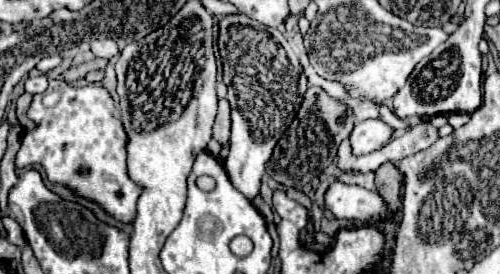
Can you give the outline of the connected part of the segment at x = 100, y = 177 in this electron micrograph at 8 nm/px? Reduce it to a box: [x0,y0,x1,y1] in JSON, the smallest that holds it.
[16,80,140,222]

